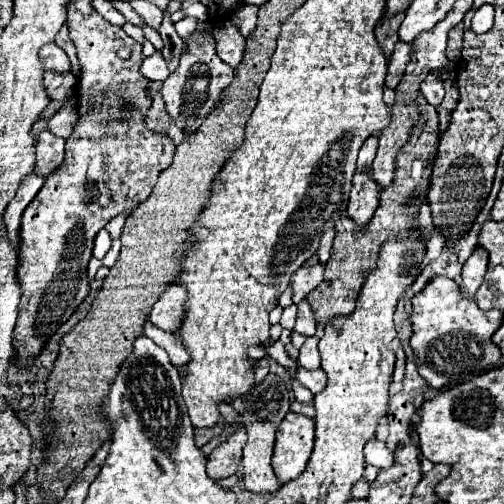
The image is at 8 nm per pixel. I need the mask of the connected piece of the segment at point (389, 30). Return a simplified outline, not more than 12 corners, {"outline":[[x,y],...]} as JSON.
{"outline":[[404,12],[386,16],[376,26],[376,38],[386,58],[398,42],[398,26]]}

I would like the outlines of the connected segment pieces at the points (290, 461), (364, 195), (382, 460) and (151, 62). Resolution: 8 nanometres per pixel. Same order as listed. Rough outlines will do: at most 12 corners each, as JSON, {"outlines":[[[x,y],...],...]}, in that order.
{"outlines":[[[286,414],[272,468],[282,484],[304,472],[314,420]],[[356,172],[346,210],[364,226],[378,208],[380,186]],[[378,438],[364,448],[366,462],[376,468],[394,464],[392,452]],[[161,51],[142,62],[142,76],[164,82],[170,72]]]}

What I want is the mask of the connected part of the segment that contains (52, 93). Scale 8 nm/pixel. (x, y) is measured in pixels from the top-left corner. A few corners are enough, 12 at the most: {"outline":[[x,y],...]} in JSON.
{"outline":[[44,74],[50,100],[66,100],[76,86],[72,74]]}

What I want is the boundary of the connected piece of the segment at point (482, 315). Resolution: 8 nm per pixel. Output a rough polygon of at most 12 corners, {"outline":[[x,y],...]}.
{"outline":[[450,278],[412,300],[410,348],[432,386],[500,360],[502,312]]}

